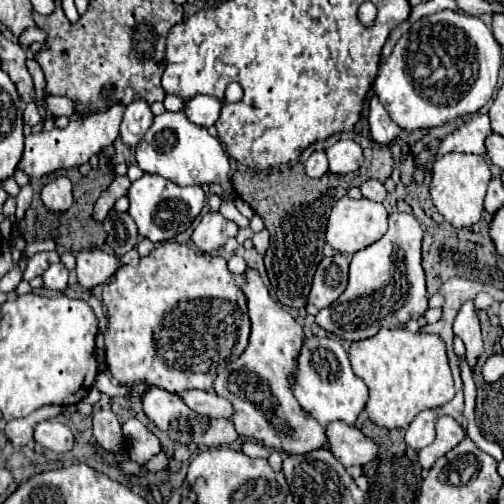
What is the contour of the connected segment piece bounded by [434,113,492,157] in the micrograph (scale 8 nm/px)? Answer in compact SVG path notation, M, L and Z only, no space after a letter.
M474 113L470 115L460 127L456 127L452 133L448 133L436 147L434 147L434 157L440 157L450 151L458 153L474 153L474 155L484 155L484 139L492 133L490 121L486 113Z

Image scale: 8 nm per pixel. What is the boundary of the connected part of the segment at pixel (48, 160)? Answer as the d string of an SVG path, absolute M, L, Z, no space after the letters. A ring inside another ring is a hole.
M114 105L102 113L94 113L88 117L74 117L66 129L54 127L52 131L30 133L24 141L24 155L22 155L18 167L28 177L42 177L56 169L70 169L70 167L78 167L82 163L86 163L92 155L100 153L104 147L108 147L116 141L124 109L126 109L124 105Z

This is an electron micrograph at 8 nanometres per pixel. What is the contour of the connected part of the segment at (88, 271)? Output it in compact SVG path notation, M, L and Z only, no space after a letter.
M88 249L80 251L76 257L76 273L78 273L78 283L84 289L92 289L96 285L106 283L122 265L138 265L140 257L138 251L132 249L130 253L116 257L110 255L102 249Z

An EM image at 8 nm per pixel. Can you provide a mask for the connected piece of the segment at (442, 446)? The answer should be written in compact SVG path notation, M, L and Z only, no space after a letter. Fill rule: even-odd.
M440 417L436 421L436 439L434 439L434 443L428 445L428 447L424 447L418 453L420 465L428 471L432 467L432 463L436 463L436 459L444 457L462 439L464 439L464 429L452 417Z

